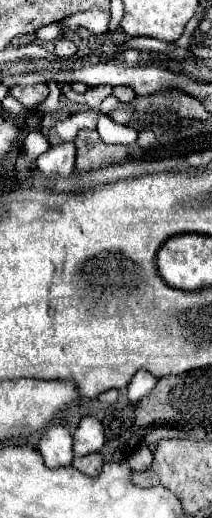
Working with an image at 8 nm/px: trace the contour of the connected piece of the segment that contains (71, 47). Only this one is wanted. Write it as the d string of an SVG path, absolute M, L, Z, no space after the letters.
M58 39L56 41L56 45L54 45L56 49L54 49L54 53L58 55L58 57L72 57L74 53L76 53L76 45L70 41L70 39Z

